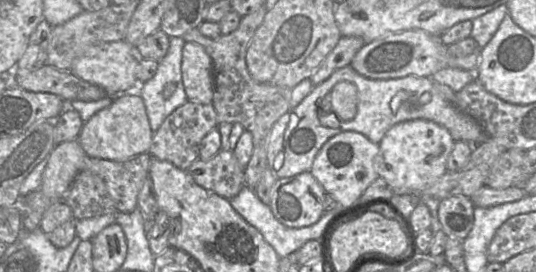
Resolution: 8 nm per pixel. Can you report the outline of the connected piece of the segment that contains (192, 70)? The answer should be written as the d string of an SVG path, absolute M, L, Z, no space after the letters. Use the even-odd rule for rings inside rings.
M186 42L182 51L182 82L188 101L211 104L213 99L213 64L200 44Z

